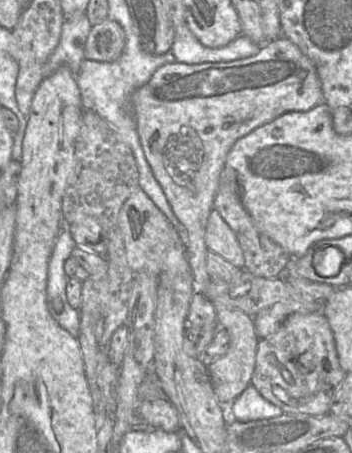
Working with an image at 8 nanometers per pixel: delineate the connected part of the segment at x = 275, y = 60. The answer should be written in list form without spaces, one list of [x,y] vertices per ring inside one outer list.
[[[278,37],[261,45],[259,52],[256,55],[244,59],[219,63],[184,64],[173,62],[165,64],[154,72],[152,78],[147,84],[140,87],[133,93],[132,101],[136,112],[137,130],[146,160],[150,165],[156,180],[162,187],[174,215],[181,225],[181,232],[179,232],[178,235],[180,236],[180,239],[186,248],[188,262],[194,278],[196,293],[202,294],[203,290],[210,280],[205,267],[207,250],[205,244],[206,226],[210,212],[213,209],[214,199],[218,191],[221,173],[226,166],[228,153],[238,139],[246,136],[256,128],[270,123],[271,121],[285,113],[306,112],[323,103],[321,82],[317,73],[316,66],[290,40],[288,40],[287,38]]]

